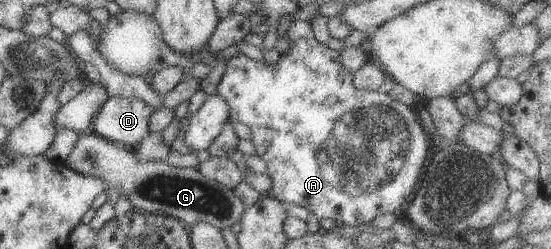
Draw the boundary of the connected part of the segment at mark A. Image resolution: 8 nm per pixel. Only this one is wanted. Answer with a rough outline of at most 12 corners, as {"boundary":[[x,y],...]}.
{"boundary":[[294,19],[216,87],[268,194],[336,226],[412,203],[425,122]]}

